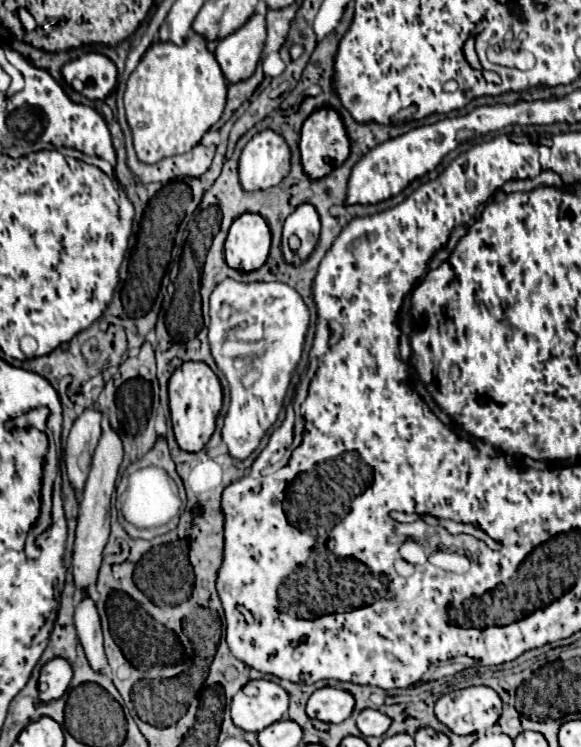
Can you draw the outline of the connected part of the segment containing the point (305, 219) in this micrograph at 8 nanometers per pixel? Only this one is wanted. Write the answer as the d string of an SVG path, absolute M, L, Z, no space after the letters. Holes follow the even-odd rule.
M310 203L298 205L296 211L290 213L284 223L284 235L282 235L284 259L288 259L288 263L302 263L304 259L308 259L308 255L314 251L318 243L318 235L320 235L320 219L314 205ZM292 235L298 235L300 239L298 251L292 251L288 247L288 239Z

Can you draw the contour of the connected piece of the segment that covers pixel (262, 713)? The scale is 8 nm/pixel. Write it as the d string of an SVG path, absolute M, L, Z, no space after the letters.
M250 681L248 687L254 687L256 695L246 695L240 689L232 699L232 721L244 731L262 731L274 721L282 719L288 711L288 693L272 681Z

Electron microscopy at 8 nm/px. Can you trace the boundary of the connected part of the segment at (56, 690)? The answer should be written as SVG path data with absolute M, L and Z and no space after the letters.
M62 657L50 659L42 667L40 679L38 679L40 699L42 701L60 699L60 695L64 695L64 691L68 691L70 679L72 679L72 667L70 667L70 663L66 659L62 659Z

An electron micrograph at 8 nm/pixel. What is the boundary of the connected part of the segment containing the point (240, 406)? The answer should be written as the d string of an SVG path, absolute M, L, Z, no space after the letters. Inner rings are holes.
M224 279L210 295L210 329L208 329L208 343L212 349L212 357L218 365L218 369L226 375L230 383L230 409L224 419L222 429L222 441L228 445L228 453L234 459L246 459L260 443L264 433L274 425L282 401L292 377L294 367L298 365L304 349L304 335L308 331L310 313L300 295L292 287L280 281L252 281L242 283L234 279ZM260 321L264 325L264 353L258 355L250 365L252 369L260 371L260 377L250 385L242 385L244 369L234 369L232 359L222 357L220 349L222 343L228 339L228 331L234 327L240 327L244 323Z

